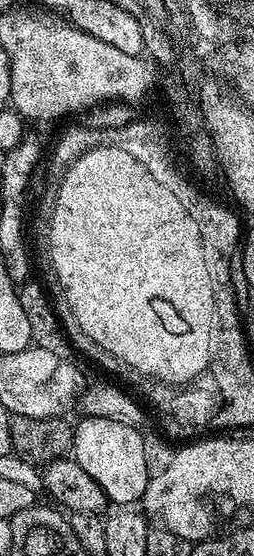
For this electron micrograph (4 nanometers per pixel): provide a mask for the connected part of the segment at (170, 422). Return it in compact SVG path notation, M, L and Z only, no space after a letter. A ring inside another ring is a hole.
M88 144L88 148L80 148L80 156L72 156L72 160L68 160L68 164L56 164L55 156L50 154L45 170L47 170L46 184L36 212L32 236L35 247L36 244L38 246L44 274L44 276L42 275L43 283L53 302L53 307L56 309L61 327L67 333L73 347L79 353L81 351L86 356L104 359L110 367L115 367L125 380L138 390L141 396L139 399L150 410L152 408L159 426L166 435L188 440L203 435L204 428L228 430L228 396L224 396L224 384L220 384L220 380L216 380L216 348L220 348L220 340L212 340L212 328L216 328L216 296L220 296L220 276L233 276L228 280L228 292L236 288L236 280L234 268L208 268L208 244L204 244L204 228L200 228L200 220L196 220L196 208L188 208L188 204L184 204L184 200L180 200L180 192L176 192L176 188L172 188L172 184L164 184L164 180L160 180L160 176L156 176L156 172L152 172L152 168L148 168L148 164L144 164L144 160L140 160L140 156L136 156L136 152L132 152L132 148L120 148L120 144ZM92 152L124 152L124 156L132 156L132 160L136 160L136 164L140 164L140 168L144 168L144 172L148 172L148 176L152 176L152 180L156 180L156 184L160 184L160 188L164 188L164 192L168 192L168 196L172 196L172 200L176 200L176 204L180 204L180 208L184 208L184 216L188 216L188 220L192 220L192 228L196 228L196 240L200 240L200 256L204 256L204 272L208 272L208 292L212 292L212 312L208 324L208 360L204 360L204 369L200 372L192 372L192 376L188 376L188 380L167 380L165 376L156 376L156 372L144 372L140 369L140 364L128 364L128 360L124 360L124 356L116 356L116 352L112 352L112 348L104 348L104 344L100 344L100 340L93 338L92 332L84 329L84 324L80 324L80 316L76 316L76 308L72 308L72 300L68 300L68 284L60 281L60 268L56 268L56 256L52 256L52 223L56 220L56 208L60 208L60 191L63 190L64 184L68 184L68 176L72 172L72 168L76 168L76 164L80 164L80 160L84 160L84 156L92 156Z

